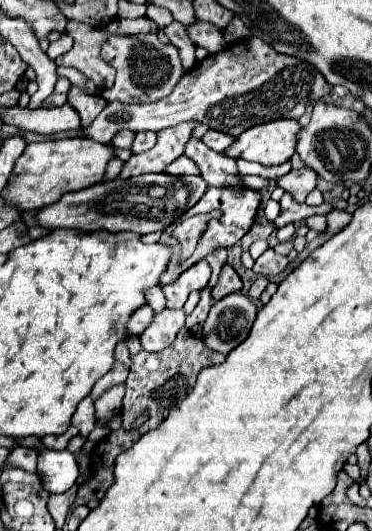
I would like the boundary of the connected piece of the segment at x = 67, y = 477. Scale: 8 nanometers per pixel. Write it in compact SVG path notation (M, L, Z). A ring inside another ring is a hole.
M45 449L39 453L37 473L49 493L65 493L79 477L79 467L69 451Z

